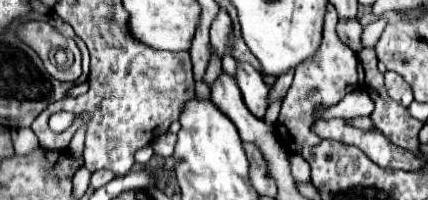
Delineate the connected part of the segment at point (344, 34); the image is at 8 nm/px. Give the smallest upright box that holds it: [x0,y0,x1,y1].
[336,18,362,52]

